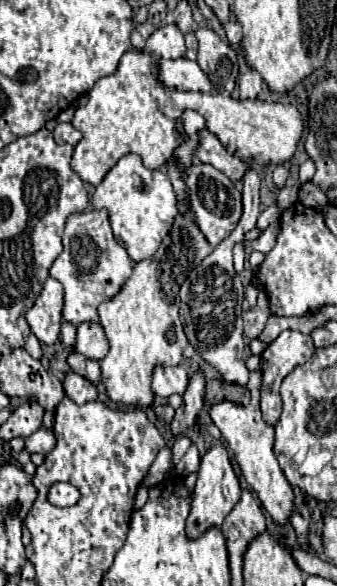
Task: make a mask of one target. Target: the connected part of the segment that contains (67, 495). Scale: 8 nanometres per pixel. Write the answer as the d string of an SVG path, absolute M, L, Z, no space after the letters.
M66 482L52 484L50 492L48 492L48 500L54 506L72 506L78 502L78 498L80 498L78 488L74 488L72 484L66 484Z

